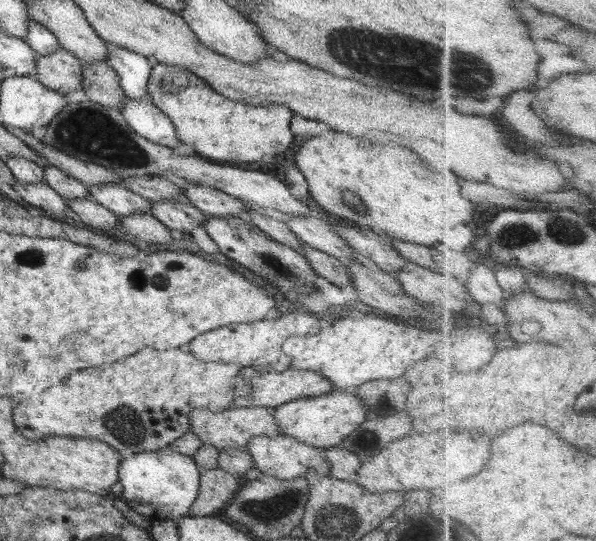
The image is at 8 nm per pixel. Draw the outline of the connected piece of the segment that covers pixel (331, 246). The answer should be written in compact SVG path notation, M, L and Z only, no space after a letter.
M289 215L284 216L284 222L298 235L302 243L328 253L346 266L350 261L358 261L367 267L373 265L371 259L358 254L352 246L348 246L348 242L340 238L324 218Z

